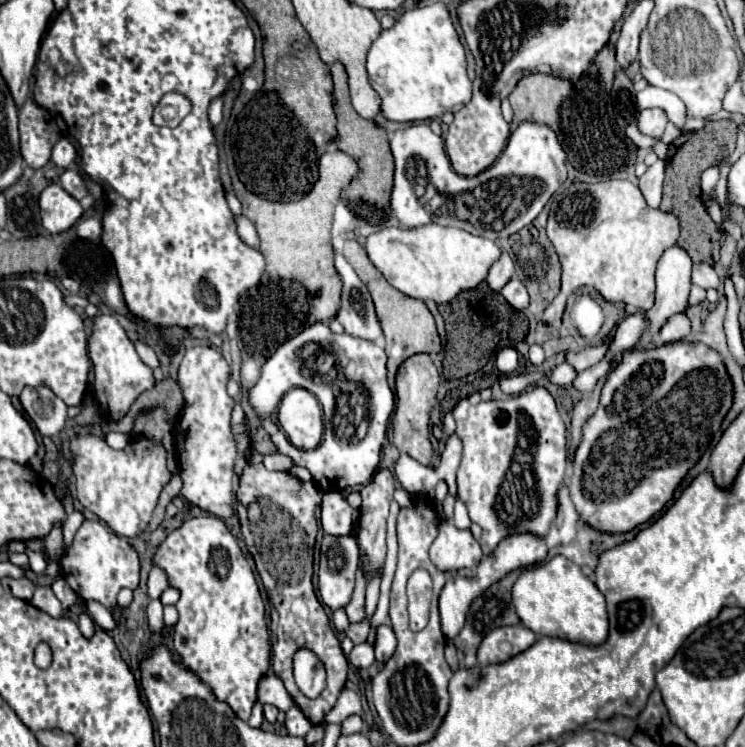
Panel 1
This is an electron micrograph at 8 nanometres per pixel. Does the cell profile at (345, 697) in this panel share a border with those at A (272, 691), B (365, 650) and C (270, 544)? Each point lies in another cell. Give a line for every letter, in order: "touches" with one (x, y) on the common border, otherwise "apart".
A: apart
B: apart
C: touches (334, 704)

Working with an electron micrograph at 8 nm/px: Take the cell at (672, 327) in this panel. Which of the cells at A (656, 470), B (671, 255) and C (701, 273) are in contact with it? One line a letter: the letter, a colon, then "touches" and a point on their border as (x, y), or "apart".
A: touches (672, 342)
B: touches (668, 319)
C: apart

